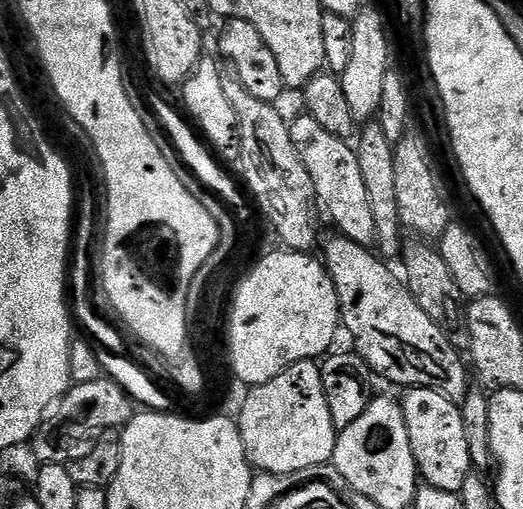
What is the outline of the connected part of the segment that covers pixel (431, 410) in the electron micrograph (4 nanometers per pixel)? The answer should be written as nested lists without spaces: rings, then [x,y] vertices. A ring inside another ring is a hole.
[[[404,388],[399,397],[400,405],[406,418],[406,430],[410,434],[410,450],[414,450],[414,462],[419,479],[430,486],[438,486],[438,490],[460,492],[466,478],[474,470],[470,449],[466,447],[466,429],[462,427],[462,414],[459,403],[446,394],[438,394],[438,390],[429,388]]]

